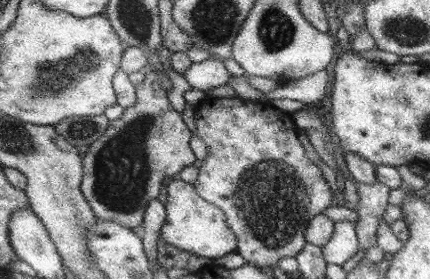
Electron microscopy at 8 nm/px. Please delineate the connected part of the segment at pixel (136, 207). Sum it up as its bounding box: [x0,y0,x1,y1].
[82,68,196,228]

